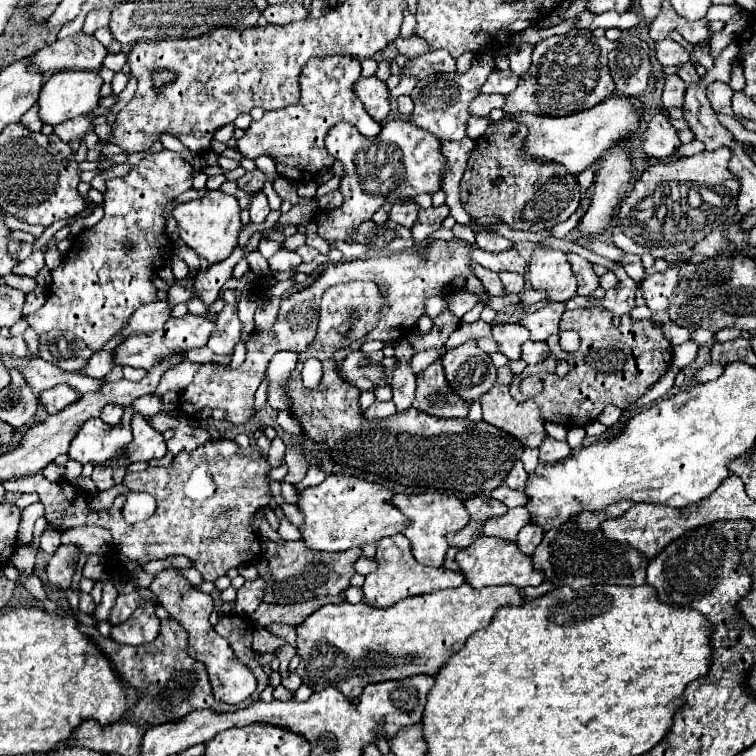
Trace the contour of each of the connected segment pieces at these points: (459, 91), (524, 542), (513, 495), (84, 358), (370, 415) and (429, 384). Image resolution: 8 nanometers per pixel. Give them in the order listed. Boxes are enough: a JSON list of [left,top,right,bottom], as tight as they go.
[[411,53,493,141],[517,523,543,555],[491,485,529,507],[39,331,93,371],[363,401,395,421],[413,361,471,417]]

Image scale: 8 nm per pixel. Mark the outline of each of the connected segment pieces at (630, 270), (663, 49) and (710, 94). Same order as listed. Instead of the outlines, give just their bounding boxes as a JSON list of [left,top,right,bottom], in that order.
[[621,255,645,281],[655,39,689,67],[706,81,733,115]]

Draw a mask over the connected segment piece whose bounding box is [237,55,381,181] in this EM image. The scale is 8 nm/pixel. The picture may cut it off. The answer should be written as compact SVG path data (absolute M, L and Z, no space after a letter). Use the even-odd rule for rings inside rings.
M339 55L327 59L311 59L311 63L303 67L303 75L299 77L299 83L303 87L299 103L295 107L285 107L283 111L267 111L263 119L253 121L245 135L239 139L239 151L249 159L255 159L259 155L273 157L277 173L293 181L309 179L317 175L321 169L327 169L329 165L333 165L333 157L325 149L325 137L335 123L347 121L355 125L359 133L365 137L375 137L381 131L381 123L377 123L365 111L363 103L353 91L353 85L359 77L359 59ZM295 167L301 171L301 175L307 177L295 177Z

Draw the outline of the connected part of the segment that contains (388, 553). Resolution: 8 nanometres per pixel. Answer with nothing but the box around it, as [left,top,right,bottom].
[363,533,465,607]

